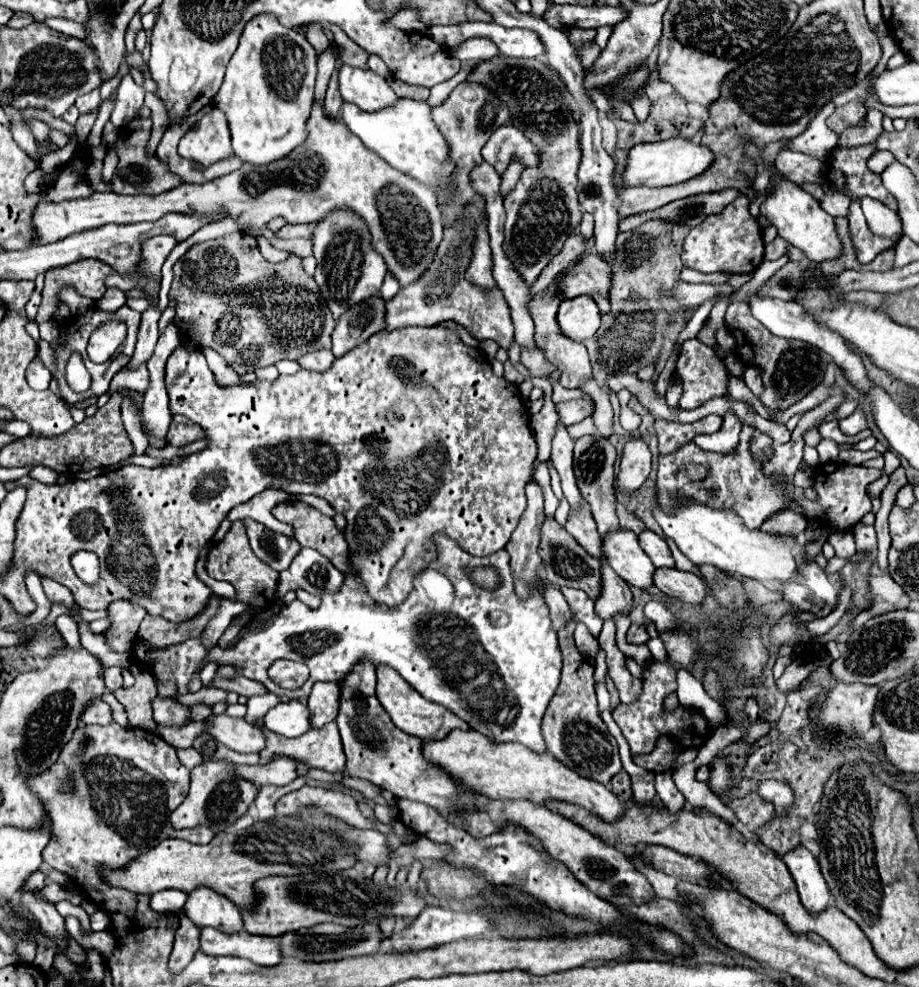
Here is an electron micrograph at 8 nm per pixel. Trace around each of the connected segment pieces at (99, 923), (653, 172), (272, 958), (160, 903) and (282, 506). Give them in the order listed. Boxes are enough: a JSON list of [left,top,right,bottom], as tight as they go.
[[90,909,109,931],[625,138,713,188],[201,928,283,966],[151,890,187,912],[272,500,353,572]]

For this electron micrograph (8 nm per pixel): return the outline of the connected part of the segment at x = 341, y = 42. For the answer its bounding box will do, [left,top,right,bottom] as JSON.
[319,22,367,68]

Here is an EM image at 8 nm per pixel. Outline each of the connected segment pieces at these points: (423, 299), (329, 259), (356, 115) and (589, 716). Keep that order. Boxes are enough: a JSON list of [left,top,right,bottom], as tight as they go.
[[387,194,521,364],[313,208,387,318],[341,98,455,190],[541,622,623,784]]

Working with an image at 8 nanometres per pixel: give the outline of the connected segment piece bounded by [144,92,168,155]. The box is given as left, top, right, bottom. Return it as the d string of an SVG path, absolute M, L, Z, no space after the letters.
M151 92L145 94L144 106L151 110L152 132L146 150L149 155L152 155L155 154L156 148L164 134L168 117L161 100Z

